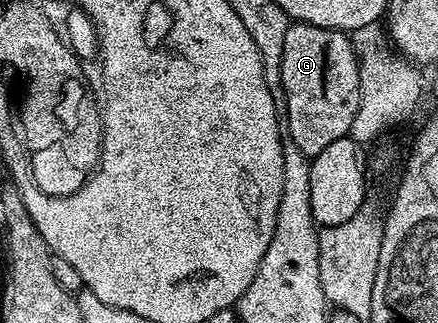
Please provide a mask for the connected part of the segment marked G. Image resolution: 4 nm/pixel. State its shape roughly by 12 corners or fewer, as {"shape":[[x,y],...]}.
{"shape":[[293,22],[284,125],[314,158],[349,134],[361,68],[346,31]]}

